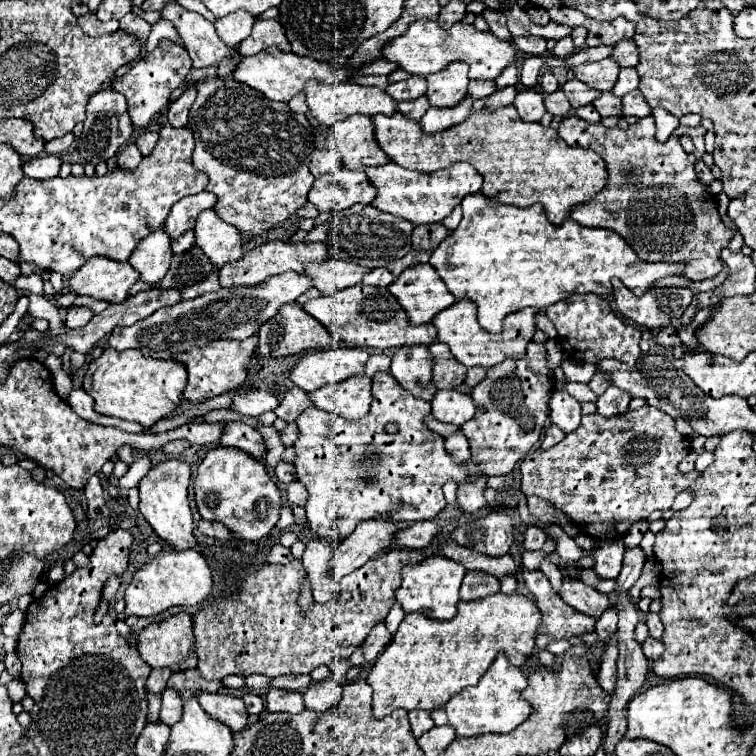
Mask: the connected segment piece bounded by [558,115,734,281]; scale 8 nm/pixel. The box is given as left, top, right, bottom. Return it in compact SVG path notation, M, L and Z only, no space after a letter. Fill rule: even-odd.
M576 115L564 117L560 123L560 137L572 147L590 147L600 153L610 171L608 185L586 205L572 209L572 219L584 227L600 227L616 231L642 261L664 261L664 263L686 263L682 277L690 281L702 281L716 277L722 271L720 251L728 247L734 237L734 229L726 229L720 219L714 195L698 181L694 173L696 154L705 153L706 129L678 127L666 143L654 137L654 117L638 119L626 131L614 127L606 129L602 123L586 123ZM688 133L694 144L693 151L680 147L680 135ZM620 197L620 215L612 215Z

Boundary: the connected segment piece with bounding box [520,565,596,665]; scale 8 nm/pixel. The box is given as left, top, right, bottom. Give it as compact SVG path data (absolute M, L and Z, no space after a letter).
M524 565L522 569L522 579L526 587L534 593L536 605L542 615L542 623L538 628L538 639L536 639L536 653L532 655L534 665L538 665L538 651L544 649L552 639L570 639L570 637L580 637L586 631L594 631L594 619L578 613L570 605L566 605L550 587L548 577L540 571L528 571Z

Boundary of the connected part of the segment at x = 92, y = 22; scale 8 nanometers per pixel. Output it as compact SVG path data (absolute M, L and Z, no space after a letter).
M86 13L82 17L78 17L78 25L82 27L82 31L90 37L100 37L100 35L110 35L114 31L118 31L118 21L106 21L102 23L94 13Z

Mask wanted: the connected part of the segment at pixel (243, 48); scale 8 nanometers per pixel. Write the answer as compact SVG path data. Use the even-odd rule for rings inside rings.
M258 19L258 21L254 23L252 35L238 45L238 51L240 51L240 55L250 57L250 55L256 55L256 53L264 51L264 49L270 47L270 45L278 47L278 49L284 51L284 53L290 51L290 43L288 43L288 39L286 39L286 35L284 35L282 25L280 25L276 19L268 19L268 21Z

